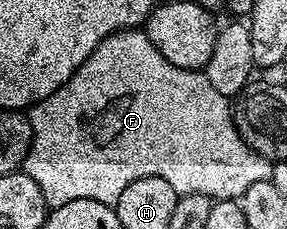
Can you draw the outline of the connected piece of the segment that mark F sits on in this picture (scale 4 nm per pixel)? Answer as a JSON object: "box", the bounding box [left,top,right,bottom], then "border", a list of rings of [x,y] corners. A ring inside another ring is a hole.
{"box":[21,28,271,210],"border":[[[128,28],[120,30],[117,34],[110,34],[97,48],[93,48],[91,55],[82,62],[77,68],[77,72],[53,96],[45,96],[45,100],[36,102],[30,107],[29,117],[31,120],[31,147],[27,153],[27,159],[23,161],[21,170],[41,188],[41,196],[45,196],[48,207],[51,210],[61,208],[61,204],[69,204],[69,200],[97,200],[101,204],[114,207],[115,201],[133,184],[133,180],[141,180],[145,176],[161,176],[179,193],[185,194],[203,194],[212,200],[238,200],[243,197],[245,188],[250,188],[252,184],[257,184],[257,180],[271,181],[271,159],[263,158],[261,155],[252,151],[251,147],[243,143],[243,138],[239,134],[239,129],[235,127],[233,117],[233,106],[228,95],[217,92],[213,84],[209,84],[206,73],[198,70],[186,70],[177,68],[153,48],[153,44],[148,40],[146,33],[139,28]]]}

